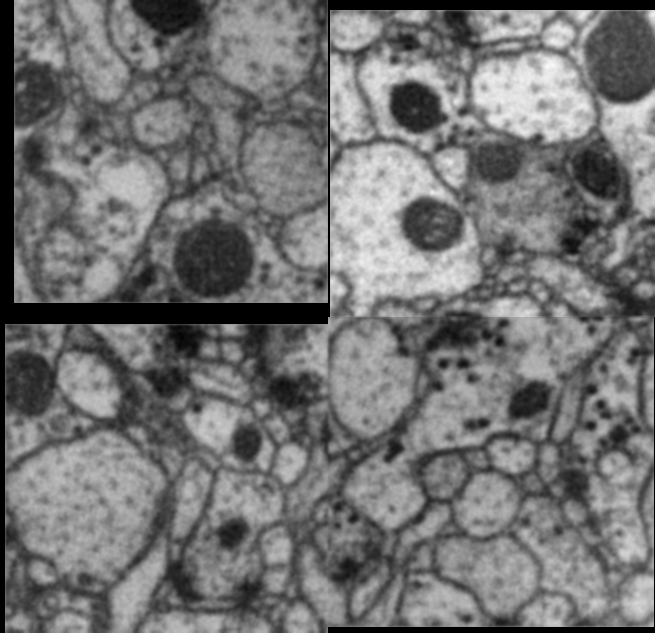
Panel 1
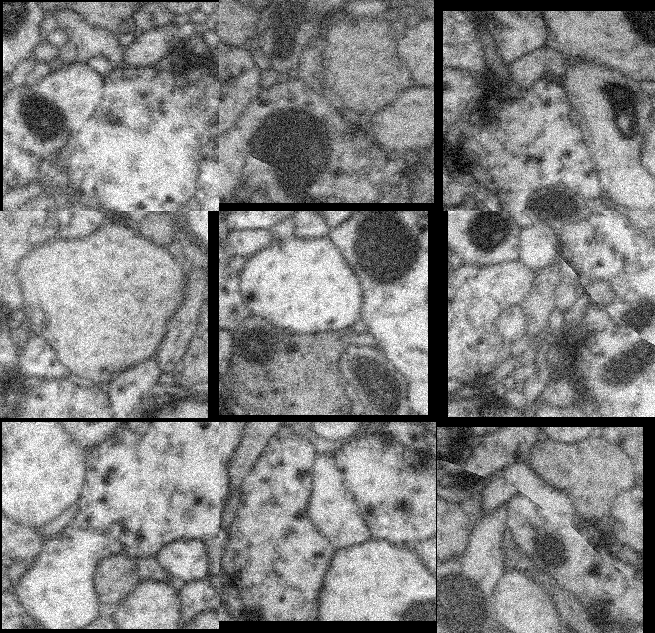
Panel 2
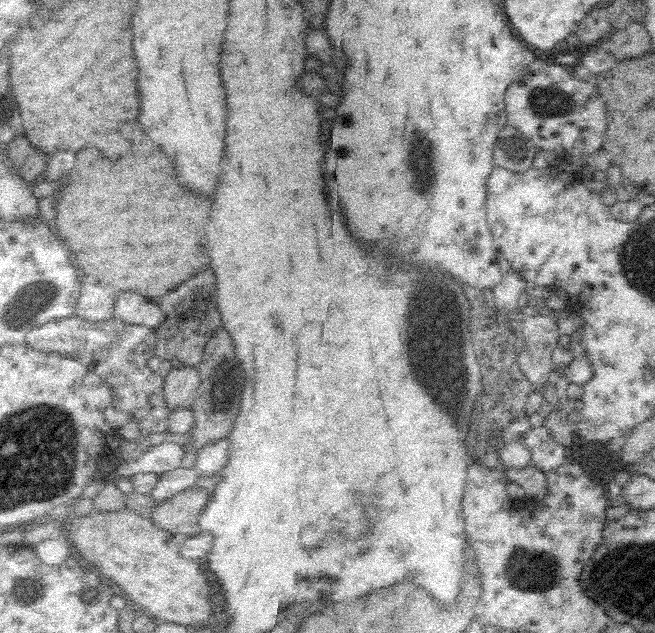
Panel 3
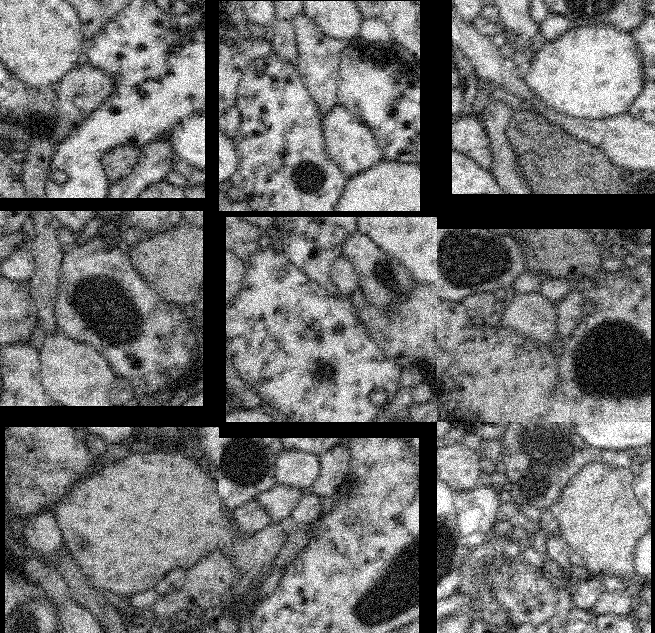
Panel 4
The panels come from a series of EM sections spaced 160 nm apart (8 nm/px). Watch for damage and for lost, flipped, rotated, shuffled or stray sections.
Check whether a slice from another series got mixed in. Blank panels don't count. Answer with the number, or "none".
3

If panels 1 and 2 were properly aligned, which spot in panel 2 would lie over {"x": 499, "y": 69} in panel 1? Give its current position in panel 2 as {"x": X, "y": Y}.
{"x": 257, "y": 253}

